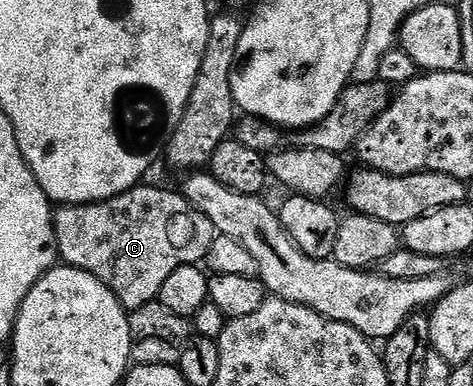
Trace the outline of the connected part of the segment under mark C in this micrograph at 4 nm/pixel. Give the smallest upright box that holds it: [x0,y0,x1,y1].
[52,185,218,313]

